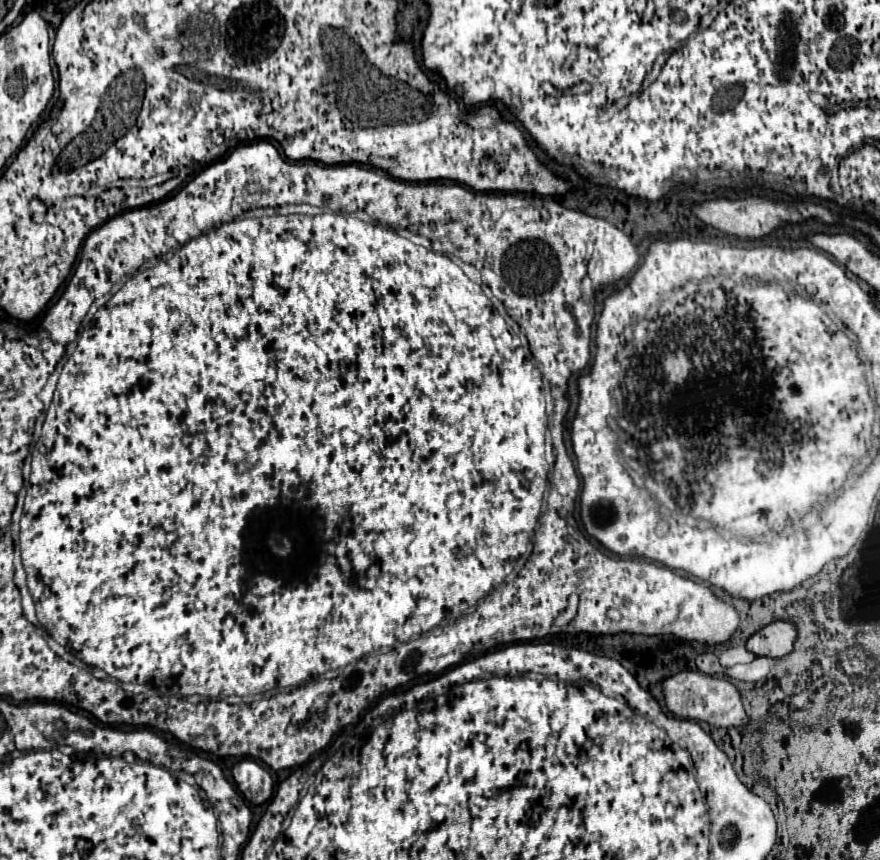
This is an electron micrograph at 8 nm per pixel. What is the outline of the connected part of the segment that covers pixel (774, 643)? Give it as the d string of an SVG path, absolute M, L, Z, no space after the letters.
M774 620L768 626L764 626L760 632L756 632L746 648L754 652L756 656L770 656L780 658L792 652L794 642L798 638L798 626L790 620Z

